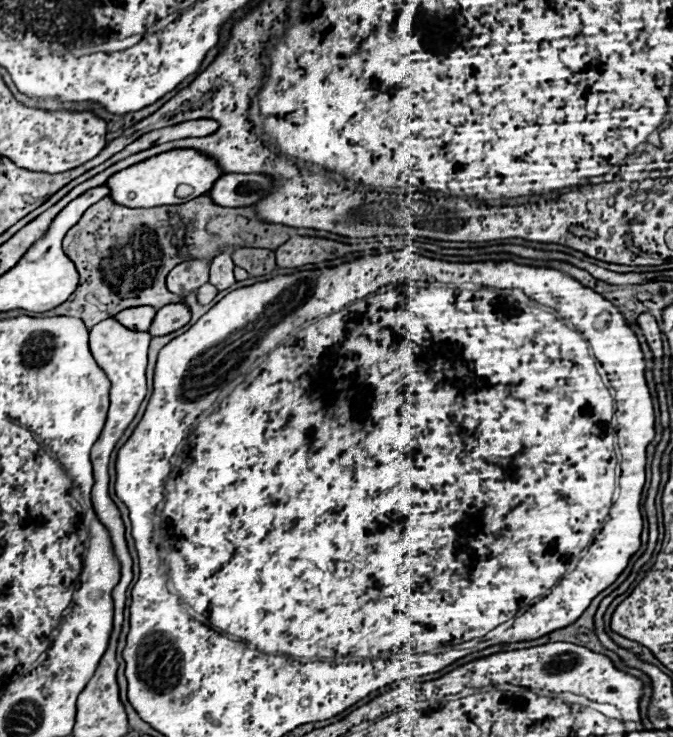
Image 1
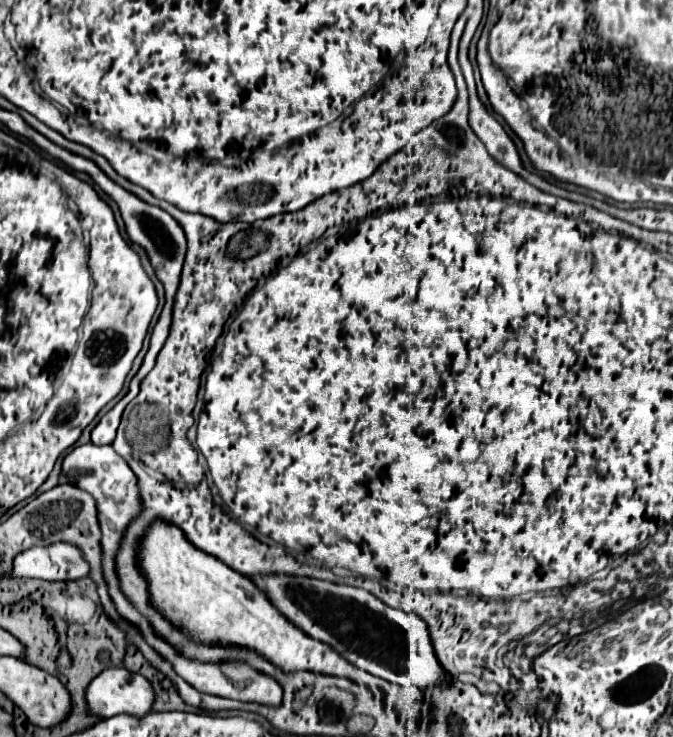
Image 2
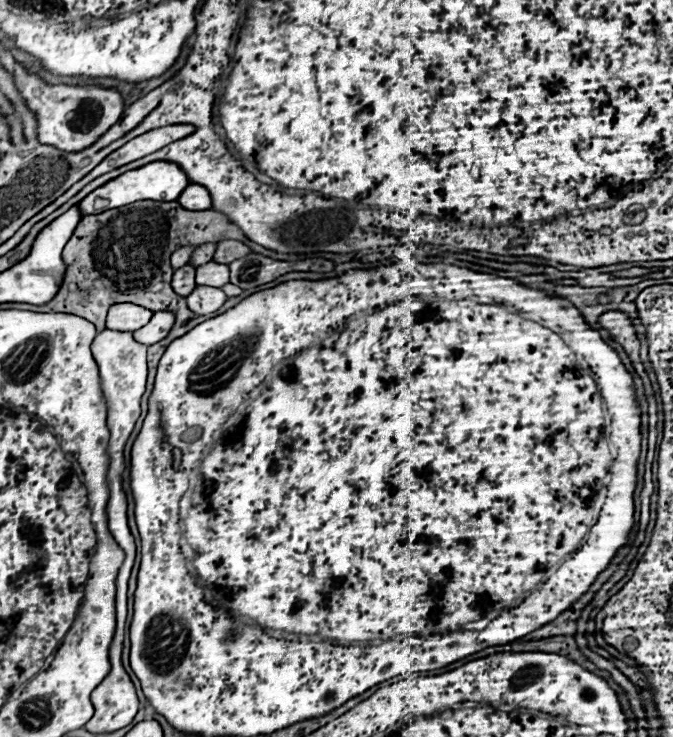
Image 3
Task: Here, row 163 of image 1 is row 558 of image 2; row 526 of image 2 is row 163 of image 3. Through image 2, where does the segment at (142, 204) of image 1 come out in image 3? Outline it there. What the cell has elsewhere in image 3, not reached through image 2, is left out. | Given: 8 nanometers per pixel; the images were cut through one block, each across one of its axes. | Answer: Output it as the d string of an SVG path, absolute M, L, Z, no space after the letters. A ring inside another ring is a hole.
M150 162L148 166L142 166L138 170L130 170L120 174L118 178L106 182L104 186L96 188L94 192L90 192L82 202L80 202L80 210L82 214L100 214L104 210L112 210L112 208L120 208L120 206L128 206L132 202L140 202L140 200L156 200L156 202L174 202L184 188L188 186L188 176L186 172L176 164L176 162Z

